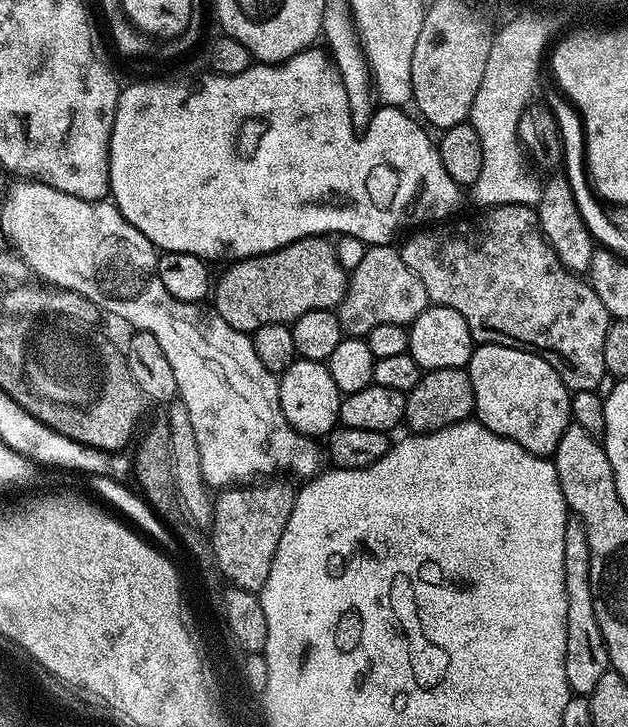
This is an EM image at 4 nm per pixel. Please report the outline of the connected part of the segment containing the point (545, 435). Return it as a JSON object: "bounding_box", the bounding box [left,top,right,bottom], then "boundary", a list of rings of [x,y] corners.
{"bounding_box":[467,344,572,457],"boundary":[[[476,344],[467,370],[474,386],[475,419],[485,424],[494,434],[518,442],[518,446],[522,446],[530,454],[555,457],[558,442],[562,442],[562,434],[572,420],[572,397],[550,362],[543,360],[537,352],[527,352],[521,348],[501,344]]]}

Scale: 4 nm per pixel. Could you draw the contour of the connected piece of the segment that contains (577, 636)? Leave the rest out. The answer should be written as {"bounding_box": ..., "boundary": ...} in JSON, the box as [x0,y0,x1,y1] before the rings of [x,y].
{"bounding_box":[562,515,610,697],"boundary":[[[569,515],[566,534],[562,538],[562,570],[566,574],[566,682],[577,697],[592,695],[594,686],[602,679],[602,674],[610,670],[606,642],[602,630],[598,630],[598,617],[594,614],[594,594],[590,594],[590,542],[586,536],[586,522],[578,515]]]}

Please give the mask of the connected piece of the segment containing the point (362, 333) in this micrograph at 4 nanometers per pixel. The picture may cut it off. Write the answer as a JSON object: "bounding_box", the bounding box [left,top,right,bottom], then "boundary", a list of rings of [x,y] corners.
{"bounding_box":[338,244,429,338],"boundary":[[[373,244],[365,247],[362,262],[350,269],[348,290],[338,309],[340,331],[352,338],[364,338],[374,326],[383,326],[386,322],[408,326],[429,304],[426,286],[422,286],[418,274],[402,262],[399,247]]]}

